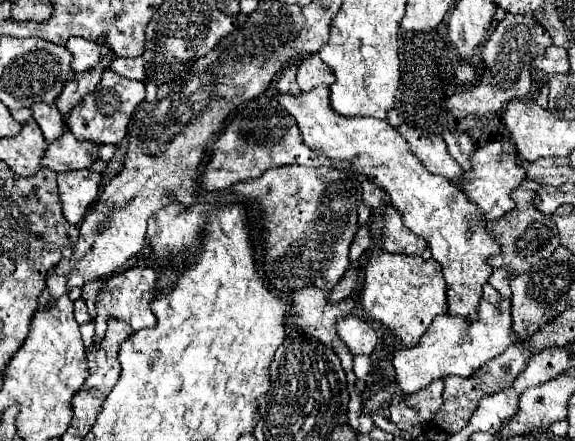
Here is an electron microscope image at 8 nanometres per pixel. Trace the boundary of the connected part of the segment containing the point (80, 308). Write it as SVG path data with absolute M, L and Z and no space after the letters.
M78 298L78 300L74 302L74 316L76 316L76 322L78 322L78 324L86 324L86 322L92 320L92 318L90 318L90 312L88 312L88 308L86 308L86 302L84 302L82 298Z

